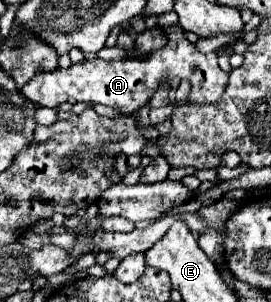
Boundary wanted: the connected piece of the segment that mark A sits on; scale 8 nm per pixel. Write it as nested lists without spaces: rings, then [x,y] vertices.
[[[180,25],[162,27],[162,35],[166,37],[166,45],[142,59],[94,59],[92,63],[74,63],[68,69],[38,73],[22,87],[22,93],[42,107],[56,107],[74,97],[78,103],[108,105],[124,115],[132,115],[150,101],[150,97],[162,85],[162,81],[168,81],[172,85],[174,79],[188,79],[192,87],[188,95],[190,105],[202,107],[216,103],[222,97],[228,83],[228,73],[218,67],[216,53],[200,53],[196,45],[186,39],[184,29],[180,29]]]

